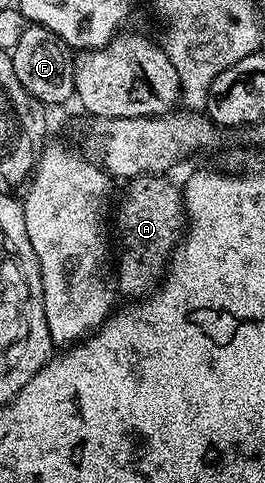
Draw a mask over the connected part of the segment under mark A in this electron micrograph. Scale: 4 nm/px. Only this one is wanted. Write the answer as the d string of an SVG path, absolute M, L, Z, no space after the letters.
M151 174L148 176L136 176L125 185L126 193L122 201L117 201L116 211L112 216L112 232L118 235L118 248L116 244L116 256L118 252L118 264L116 260L116 288L126 298L145 298L159 287L165 273L167 264L170 263L170 255L178 247L186 224L186 208L182 204L182 188L170 181L166 174Z

